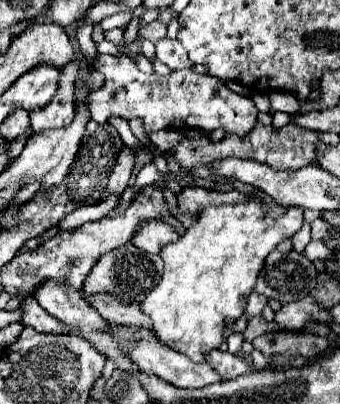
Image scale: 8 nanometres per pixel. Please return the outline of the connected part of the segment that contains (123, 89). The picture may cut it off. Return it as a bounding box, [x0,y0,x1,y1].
[88,54,258,138]

